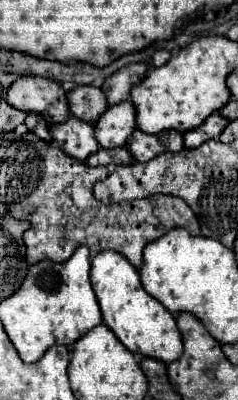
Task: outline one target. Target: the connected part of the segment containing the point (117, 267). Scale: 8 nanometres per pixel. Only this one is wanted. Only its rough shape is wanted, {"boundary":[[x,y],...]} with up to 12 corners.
{"boundary":[[115,251],[91,261],[105,325],[131,353],[171,363],[175,317]]}

